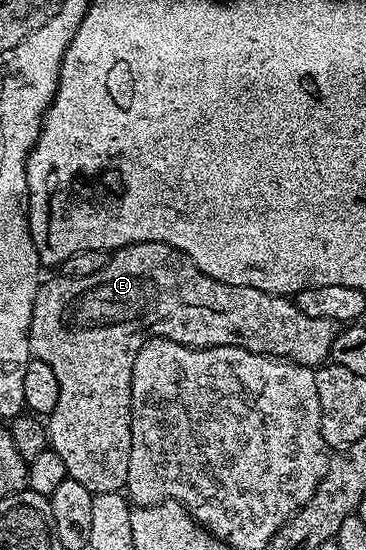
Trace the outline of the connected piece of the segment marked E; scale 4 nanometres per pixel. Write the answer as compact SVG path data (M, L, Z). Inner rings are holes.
M137 242L131 246L124 246L121 250L115 250L107 257L104 268L100 268L100 272L92 272L92 276L84 276L83 278L64 278L55 276L50 283L39 285L38 295L34 298L34 307L32 308L32 324L30 325L30 353L33 357L39 358L44 364L48 364L48 368L52 368L52 373L56 376L57 383L60 384L60 396L56 399L56 408L48 415L48 446L56 452L56 456L60 456L60 460L64 460L64 468L66 469L67 478L76 480L76 484L84 484L84 488L88 488L90 494L116 494L126 490L126 481L128 480L129 454L132 448L132 416L130 415L130 397L132 396L132 364L136 364L136 352L140 352L144 336L146 338L170 338L174 342L179 342L185 346L239 346L248 352L256 352L257 354L266 354L269 358L284 358L287 362L295 362L298 366L308 366L317 368L327 361L330 357L330 349L332 348L332 340L336 340L339 323L332 318L317 318L316 316L304 316L304 312L300 312L300 308L289 297L269 294L263 290L256 288L248 288L247 286L237 286L236 284L224 284L220 280L212 280L212 276L208 276L204 272L200 272L200 268L196 268L196 264L192 264L192 260L184 253L177 250L174 246L169 246L163 242Z

